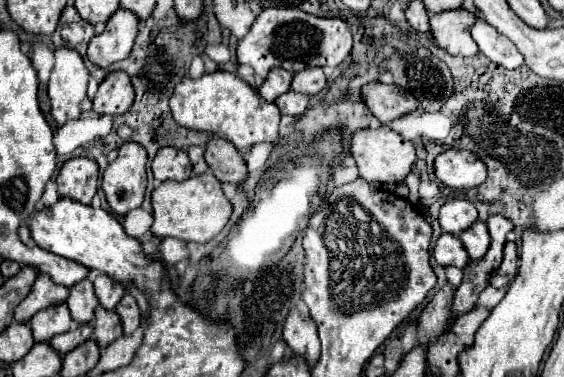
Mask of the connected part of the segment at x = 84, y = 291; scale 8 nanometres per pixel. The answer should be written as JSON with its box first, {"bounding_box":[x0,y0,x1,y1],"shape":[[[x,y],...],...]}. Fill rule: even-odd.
{"bounding_box":[66,280,98,324],"shape":[[[80,280],[78,284],[74,284],[70,288],[70,296],[66,300],[70,312],[72,312],[72,320],[76,324],[88,324],[94,318],[94,310],[98,306],[96,294],[94,294],[94,286],[90,280]]]}

